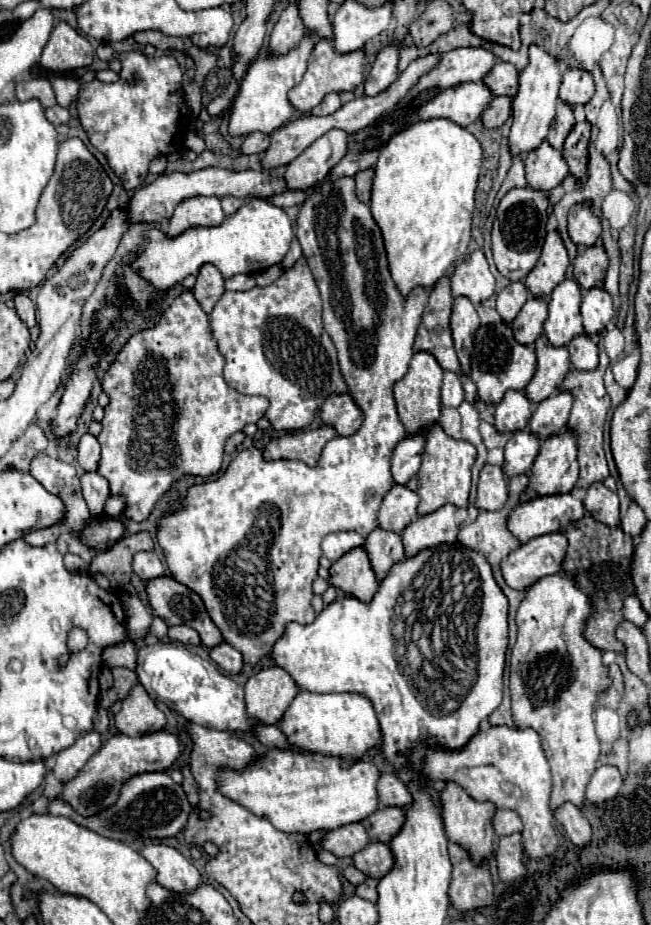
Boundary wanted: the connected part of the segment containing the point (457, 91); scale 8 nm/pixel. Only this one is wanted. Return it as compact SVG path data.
M467 81L439 91L435 99L419 107L417 117L423 121L445 117L459 123L461 127L467 127L475 119L479 119L479 115L483 113L483 109L489 105L491 99L493 99L493 93L485 83Z

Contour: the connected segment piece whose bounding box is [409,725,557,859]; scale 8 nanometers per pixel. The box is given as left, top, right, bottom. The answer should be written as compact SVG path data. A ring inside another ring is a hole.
M507 725L479 729L461 751L451 751L435 743L421 741L409 751L409 765L415 773L425 775L429 781L455 781L477 801L491 801L497 805L497 809L517 811L525 825L523 847L533 859L555 853L557 837L551 825L553 813L549 809L551 771L535 729Z

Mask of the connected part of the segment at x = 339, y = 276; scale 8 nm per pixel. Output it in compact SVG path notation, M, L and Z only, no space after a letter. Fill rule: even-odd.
M343 177L343 179L337 179L333 183L327 183L321 187L319 193L315 193L313 197L309 197L303 205L301 205L301 211L299 211L299 219L297 219L297 239L301 243L301 249L303 249L303 255L307 257L307 263L309 263L309 269L315 277L315 283L321 291L321 299L323 299L323 325L325 325L325 331L329 333L329 337L333 339L335 347L337 347L337 353L339 353L339 367L341 367L341 373L349 385L349 393L351 397L357 401L357 405L363 409L365 413L365 421L361 425L361 429L349 437L341 437L341 439L331 439L323 453L321 453L321 459L315 467L309 467L305 465L303 461L289 461L289 459L277 459L277 461L267 461L263 457L263 451L257 449L257 447L249 447L249 449L243 449L239 451L233 461L229 463L227 471L217 477L215 481L205 481L201 485L193 485L187 489L187 493L183 495L181 503L179 503L179 509L175 511L169 511L165 513L161 519L159 519L159 529L157 529L157 541L163 549L163 555L165 555L165 561L167 561L167 567L173 575L175 581L187 585L189 589L193 589L205 603L213 623L221 629L223 633L223 639L233 645L235 649L239 649L243 653L243 659L245 663L249 665L255 665L261 657L269 655L275 641L283 635L285 631L285 625L289 621L297 621L301 625L307 625L315 619L315 611L311 607L311 597L313 597L313 581L317 577L317 569L319 569L319 559L321 559L321 539L331 533L331 531L341 531L341 529L353 529L357 533L361 533L363 537L367 537L375 527L377 527L377 511L381 507L381 501L383 497L389 493L389 489L395 485L393 481L393 475L391 475L391 453L397 445L397 441L401 441L405 437L405 431L403 431L403 423L397 415L397 409L395 409L395 397L393 397L393 383L399 381L405 373L407 373L407 367L409 367L409 361L413 357L413 341L415 341L415 333L417 333L417 327L419 327L419 319L423 315L423 309L425 309L425 303L429 299L429 291L425 287L415 287L415 291L411 291L409 295L403 295L393 279L391 279L391 273L389 273L389 267L387 267L387 255L385 255L385 247L383 247L383 237L381 237L381 229L377 227L373 215L371 215L371 209L361 203L355 195L355 179L353 177Z

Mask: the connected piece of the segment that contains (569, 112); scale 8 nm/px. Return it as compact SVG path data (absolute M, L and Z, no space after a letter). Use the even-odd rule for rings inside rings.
M559 101L557 105L557 115L555 115L555 121L551 125L551 131L547 135L547 141L555 147L555 149L561 149L563 147L563 141L567 137L567 133L571 131L571 127L575 125L575 119L573 119L573 107L569 103L563 103Z

